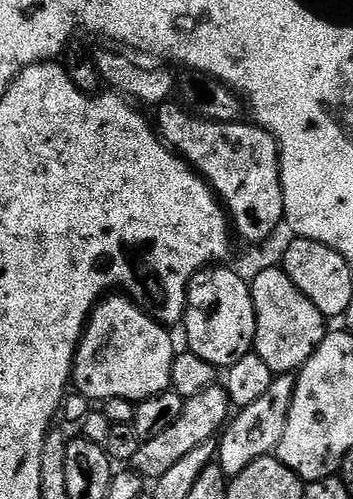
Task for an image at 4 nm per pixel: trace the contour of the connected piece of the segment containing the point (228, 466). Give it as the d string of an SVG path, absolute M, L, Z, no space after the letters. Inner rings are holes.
M291 373L278 376L269 393L261 397L261 401L255 401L253 405L242 408L228 422L221 435L223 441L217 445L218 462L222 464L228 476L240 475L245 469L249 469L249 465L253 465L258 459L268 458L278 448L285 433L291 398L295 392L295 381L296 376Z

